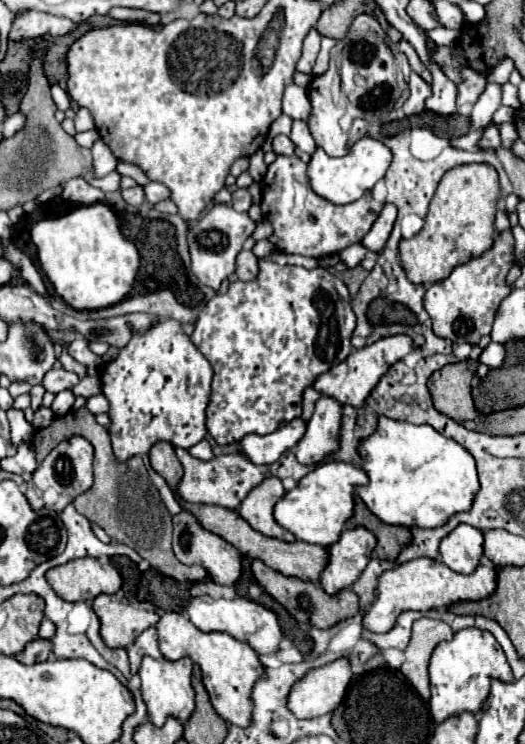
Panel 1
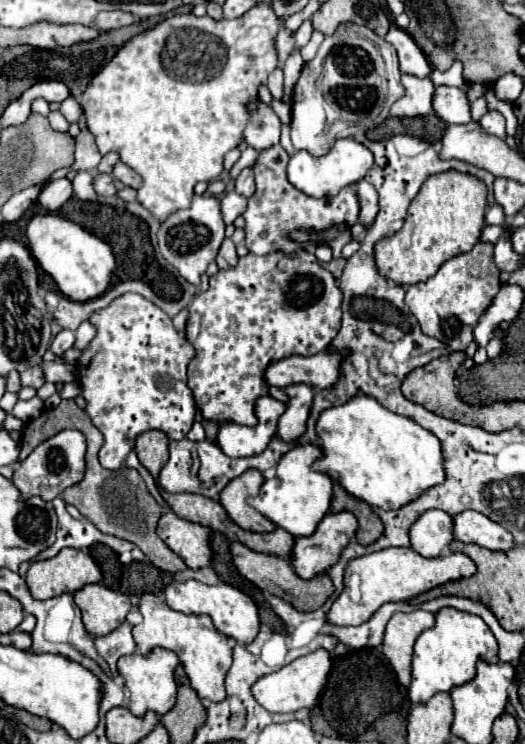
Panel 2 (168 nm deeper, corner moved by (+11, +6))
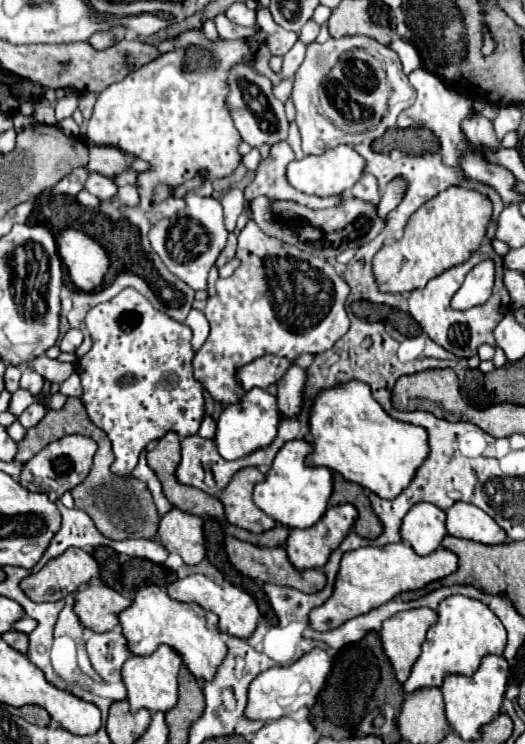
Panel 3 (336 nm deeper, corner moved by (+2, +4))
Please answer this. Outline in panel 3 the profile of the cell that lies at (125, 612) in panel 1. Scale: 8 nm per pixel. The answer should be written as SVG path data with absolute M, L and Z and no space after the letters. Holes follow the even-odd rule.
M85 585L75 593L73 611L83 627L103 633L119 625L119 613L131 605L121 593L107 585Z

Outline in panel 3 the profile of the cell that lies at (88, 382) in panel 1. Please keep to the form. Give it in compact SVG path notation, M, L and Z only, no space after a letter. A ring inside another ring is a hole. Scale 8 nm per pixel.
M45 355L41 357L35 357L31 363L29 363L31 369L35 369L41 377L45 377L47 381L57 381L57 383L63 383L73 371L75 367L71 363L59 363L55 359L49 359Z

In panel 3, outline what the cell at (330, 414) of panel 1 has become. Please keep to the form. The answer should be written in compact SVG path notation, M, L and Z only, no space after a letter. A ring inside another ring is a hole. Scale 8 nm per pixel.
M291 363L289 369L285 371L285 377L281 377L281 381L277 383L277 405L285 417L293 417L299 413L303 399L303 385L305 385L305 371L297 363Z

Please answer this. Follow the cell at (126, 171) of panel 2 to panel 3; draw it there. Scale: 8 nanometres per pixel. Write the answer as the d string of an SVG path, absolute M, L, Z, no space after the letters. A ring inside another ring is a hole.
M89 145L89 173L101 173L107 177L119 175L123 169L127 169L127 157L121 149L111 145Z

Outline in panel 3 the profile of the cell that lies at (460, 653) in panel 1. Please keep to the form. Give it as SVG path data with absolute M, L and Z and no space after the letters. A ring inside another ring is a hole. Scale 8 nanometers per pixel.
M451 595L439 603L437 615L439 619L435 625L429 627L427 639L423 643L423 653L413 663L413 669L403 683L405 693L413 693L423 687L439 687L443 679L451 673L473 675L485 655L501 655L505 649L505 627L485 603L465 595Z

